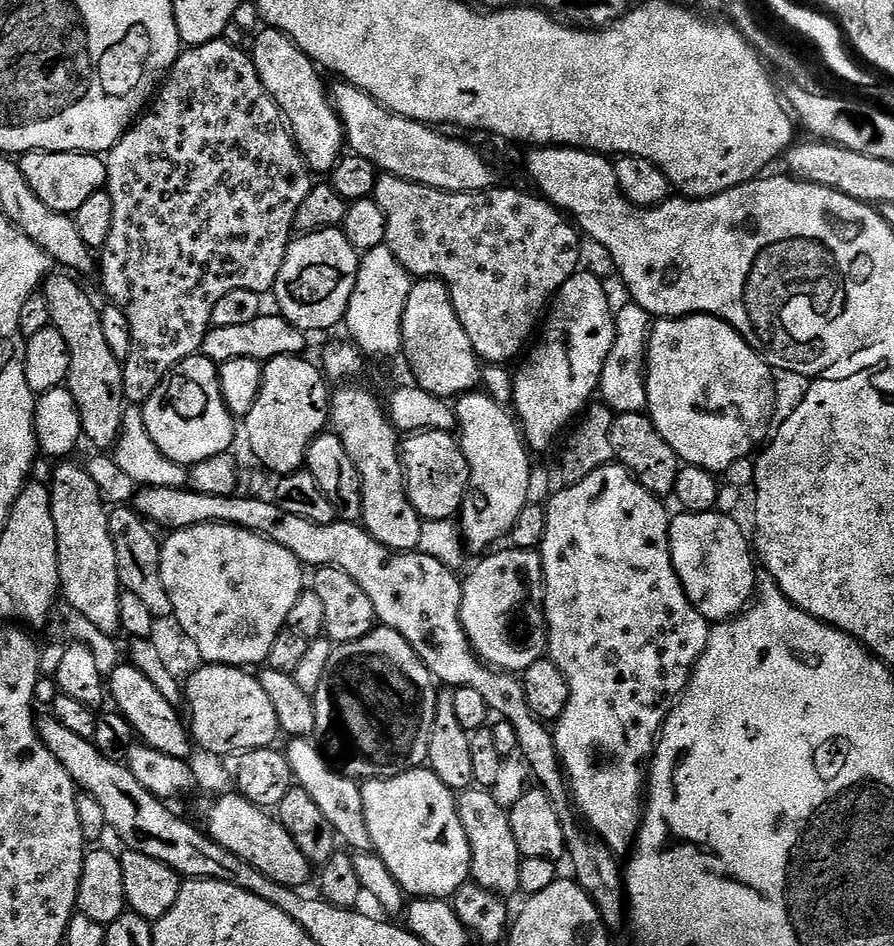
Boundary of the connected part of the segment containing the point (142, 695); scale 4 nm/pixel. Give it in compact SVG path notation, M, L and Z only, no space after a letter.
M131 662L120 664L106 676L106 692L114 703L115 711L120 712L131 726L133 733L147 748L158 750L158 754L166 754L170 758L188 760L194 752L194 741L190 729L182 715L181 709L170 706L162 693L156 689L154 682L142 674Z

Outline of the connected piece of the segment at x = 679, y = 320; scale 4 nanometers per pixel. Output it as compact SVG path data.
M697 314L660 318L651 325L648 333L646 412L651 416L658 434L670 442L685 465L693 464L713 474L722 474L730 462L743 456L751 457L769 435L768 419L776 404L776 384L772 375L772 365L719 316Z

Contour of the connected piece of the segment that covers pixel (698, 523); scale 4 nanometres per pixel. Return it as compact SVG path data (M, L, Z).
M681 511L679 515L671 517L668 541L674 570L686 598L709 622L739 616L749 607L758 583L758 564L749 537L747 540L739 522L732 520L736 518L722 512Z

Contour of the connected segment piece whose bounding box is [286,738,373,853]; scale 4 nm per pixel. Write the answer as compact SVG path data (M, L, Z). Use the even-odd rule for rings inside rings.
M292 738L287 743L286 755L290 762L293 781L302 790L306 790L306 794L310 794L310 798L314 798L318 810L322 810L322 814L326 814L326 822L330 822L337 837L343 843L345 840L349 844L347 847L353 853L373 851L370 826L366 826L361 785L349 776L343 776L339 770L329 764L324 753L311 739Z

